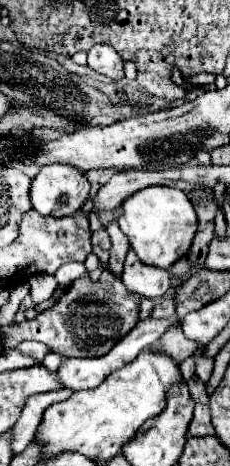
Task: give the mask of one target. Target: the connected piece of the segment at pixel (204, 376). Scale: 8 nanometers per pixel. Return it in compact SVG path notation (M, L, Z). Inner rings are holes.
M202 355L196 360L196 374L204 383L206 383L210 379L211 375L209 374L211 371L213 371L213 368L213 358L206 358ZM211 362L213 364L212 366Z

